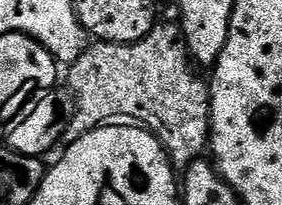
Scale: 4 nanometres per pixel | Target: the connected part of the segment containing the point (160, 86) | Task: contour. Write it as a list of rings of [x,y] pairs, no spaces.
[[[155,25],[148,36],[138,42],[87,45],[69,70],[68,89],[74,96],[74,119],[66,129],[67,139],[84,136],[111,120],[133,120],[156,135],[175,168],[188,167],[207,153],[210,136],[208,82],[197,74],[199,71],[186,49],[181,25]]]

